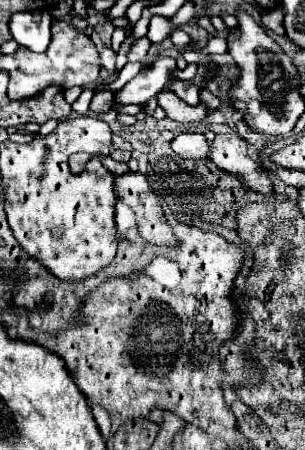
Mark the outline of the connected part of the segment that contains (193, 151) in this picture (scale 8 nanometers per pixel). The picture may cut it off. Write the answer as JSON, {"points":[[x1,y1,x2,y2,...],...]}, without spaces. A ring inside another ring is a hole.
{"points":[[182,132,172,140,172,150,182,156,182,158,206,158,208,156,208,142,204,138,204,134,196,134,196,132]]}

